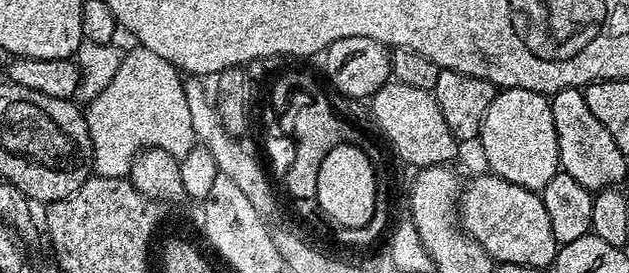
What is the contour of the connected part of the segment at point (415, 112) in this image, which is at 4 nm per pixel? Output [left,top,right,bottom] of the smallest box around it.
[370,79,458,170]

